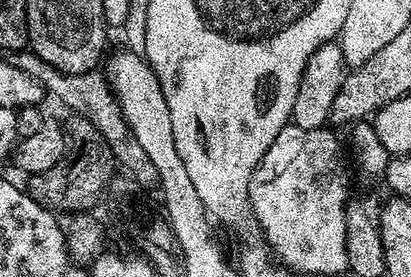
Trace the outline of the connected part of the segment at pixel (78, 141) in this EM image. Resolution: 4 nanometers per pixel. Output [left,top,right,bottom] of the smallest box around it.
[24,115,116,212]

